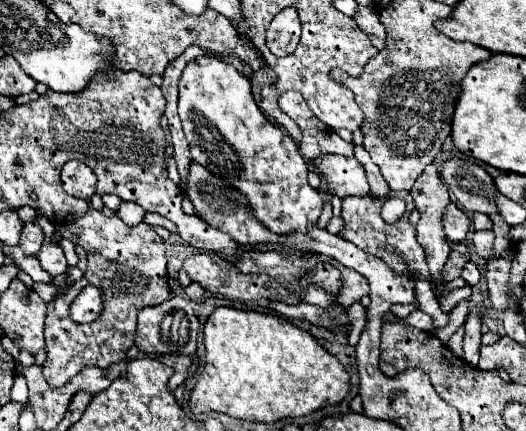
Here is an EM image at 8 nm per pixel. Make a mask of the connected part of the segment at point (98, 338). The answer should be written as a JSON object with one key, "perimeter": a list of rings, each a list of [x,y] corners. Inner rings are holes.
{"perimeter":[[[67,161],[63,171],[61,171],[61,181],[63,181],[63,189],[69,195],[85,199],[89,203],[89,211],[85,217],[73,221],[67,225],[67,229],[75,235],[79,235],[79,245],[87,251],[87,259],[89,259],[89,267],[83,275],[81,281],[77,281],[67,295],[59,295],[55,301],[47,303],[47,319],[45,319],[45,345],[49,349],[47,353],[47,361],[43,363],[43,373],[45,379],[49,381],[49,385],[53,387],[61,387],[65,385],[65,381],[69,381],[69,377],[77,375],[85,365],[113,365],[113,361],[121,361],[125,359],[127,349],[133,345],[133,337],[135,337],[135,329],[137,329],[137,313],[147,307],[147,305],[159,305],[161,301],[169,299],[171,293],[169,289],[165,289],[165,269],[167,269],[167,259],[165,259],[165,247],[163,247],[163,239],[155,233],[155,229],[147,223],[139,223],[139,225],[127,225],[123,223],[119,217],[105,217],[101,211],[95,211],[91,206],[91,194],[95,194],[97,179],[93,175],[93,171],[89,167],[85,167],[81,161]],[[85,285],[97,285],[105,291],[105,313],[89,325],[79,325],[69,317],[69,305],[75,299],[75,289],[81,289]]]}

